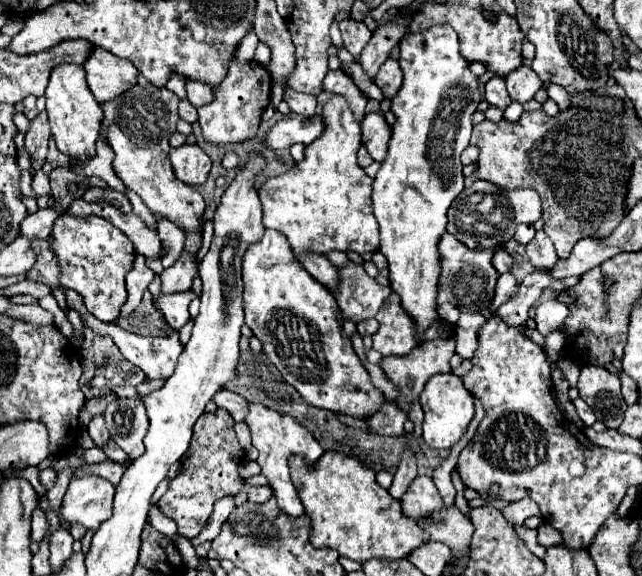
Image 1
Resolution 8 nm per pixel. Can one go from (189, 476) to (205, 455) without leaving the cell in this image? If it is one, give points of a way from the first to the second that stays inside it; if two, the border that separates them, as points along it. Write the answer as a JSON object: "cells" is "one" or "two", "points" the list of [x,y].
{"cells":"one","points":[[192,462]]}

